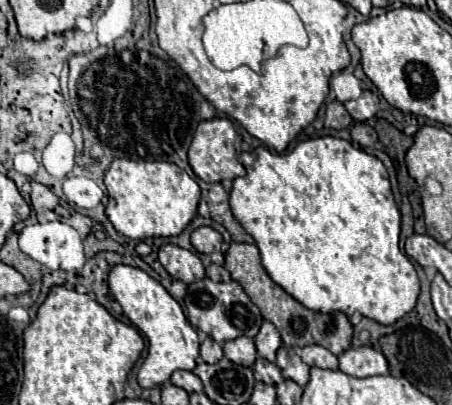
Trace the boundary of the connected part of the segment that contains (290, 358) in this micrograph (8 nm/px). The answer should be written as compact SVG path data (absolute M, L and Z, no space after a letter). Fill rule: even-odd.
M280 347L278 349L278 361L276 365L280 367L280 371L284 373L284 379L292 379L296 381L300 387L304 387L310 379L310 367L300 359L298 351L292 347Z

